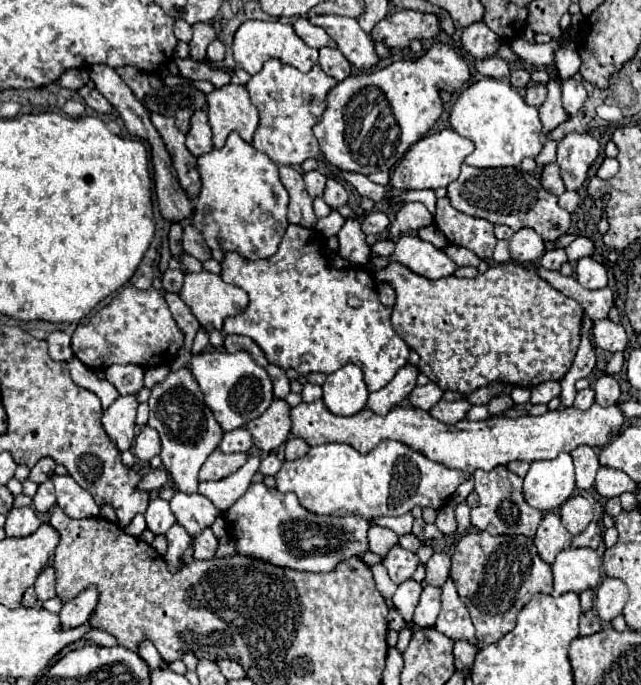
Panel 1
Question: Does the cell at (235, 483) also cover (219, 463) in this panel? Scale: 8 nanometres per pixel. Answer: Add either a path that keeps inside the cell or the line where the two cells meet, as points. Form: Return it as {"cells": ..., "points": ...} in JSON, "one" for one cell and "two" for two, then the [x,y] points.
{"cells":"two","points":[[199,481],[214,481],[226,478],[226,476],[230,476],[230,474],[234,474],[236,470],[239,470],[246,463],[246,460],[249,456]]}

